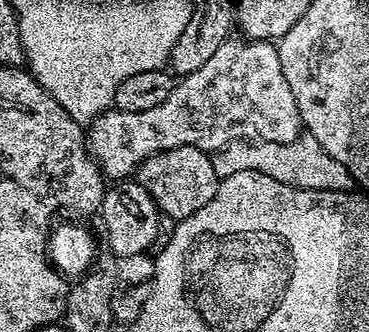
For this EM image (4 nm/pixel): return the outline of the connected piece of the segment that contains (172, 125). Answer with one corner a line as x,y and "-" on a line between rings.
232,36
212,51
202,68
183,75
162,104
146,112
109,108
92,119
86,137
105,179
124,180
135,175
151,154
163,150
193,146
215,152
241,140
286,144
301,133
298,104
282,76
276,46

